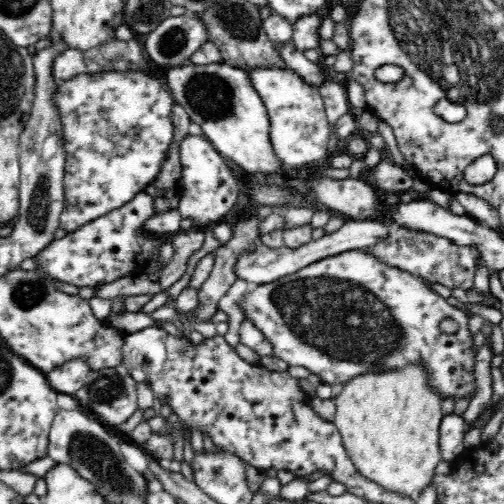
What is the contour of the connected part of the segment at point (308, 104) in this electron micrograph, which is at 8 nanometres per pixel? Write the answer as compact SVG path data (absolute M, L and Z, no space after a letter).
M290 67L254 68L248 75L265 104L270 121L270 140L276 158L288 166L300 166L326 158L331 128L318 87L304 81Z

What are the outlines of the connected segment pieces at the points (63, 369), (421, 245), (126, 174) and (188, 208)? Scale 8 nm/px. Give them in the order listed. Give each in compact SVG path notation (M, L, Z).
M76 357L46 373L45 376L48 385L54 391L73 396L86 384L86 378L91 371L86 359Z
M404 228L392 230L391 235L386 239L378 241L373 251L374 257L388 266L396 267L400 271L405 271L423 279L428 284L442 284L448 288L469 289L473 287L476 268L478 268L478 258L481 257L478 249L467 245L456 245L453 240L445 237L438 237L432 233L412 231Z
M130 70L79 74L70 80L57 81L54 103L60 111L66 149L65 208L60 216L59 228L68 234L116 208L124 207L138 194L145 193L148 185L154 182L173 141L171 108L176 101L158 79L142 70Z
M193 132L180 142L179 159L182 170L181 180L177 187L180 202L176 210L182 215L182 219L192 219L196 223L196 228L224 221L236 204L241 187L241 183L237 181L226 164L226 158L204 135Z

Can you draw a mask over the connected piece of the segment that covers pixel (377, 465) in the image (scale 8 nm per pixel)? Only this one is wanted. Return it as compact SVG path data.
M408 363L406 366L399 369L390 369L381 373L377 369L365 372L364 374L359 374L353 379L347 380L341 387L341 391L337 393L333 399L335 400L337 408L333 423L336 425L336 428L339 429L340 434L342 435L344 448L358 472L369 481L390 491L394 491L394 493L400 493L400 495L404 495L404 497L412 497L412 499L414 499L420 496L421 492L433 482L433 478L436 476L436 467L438 466L438 463L442 461L439 449L439 428L444 416L444 411L442 411L442 395L440 395L436 389L432 389L432 387L428 385L428 375L426 375L424 367L422 367L420 363Z

